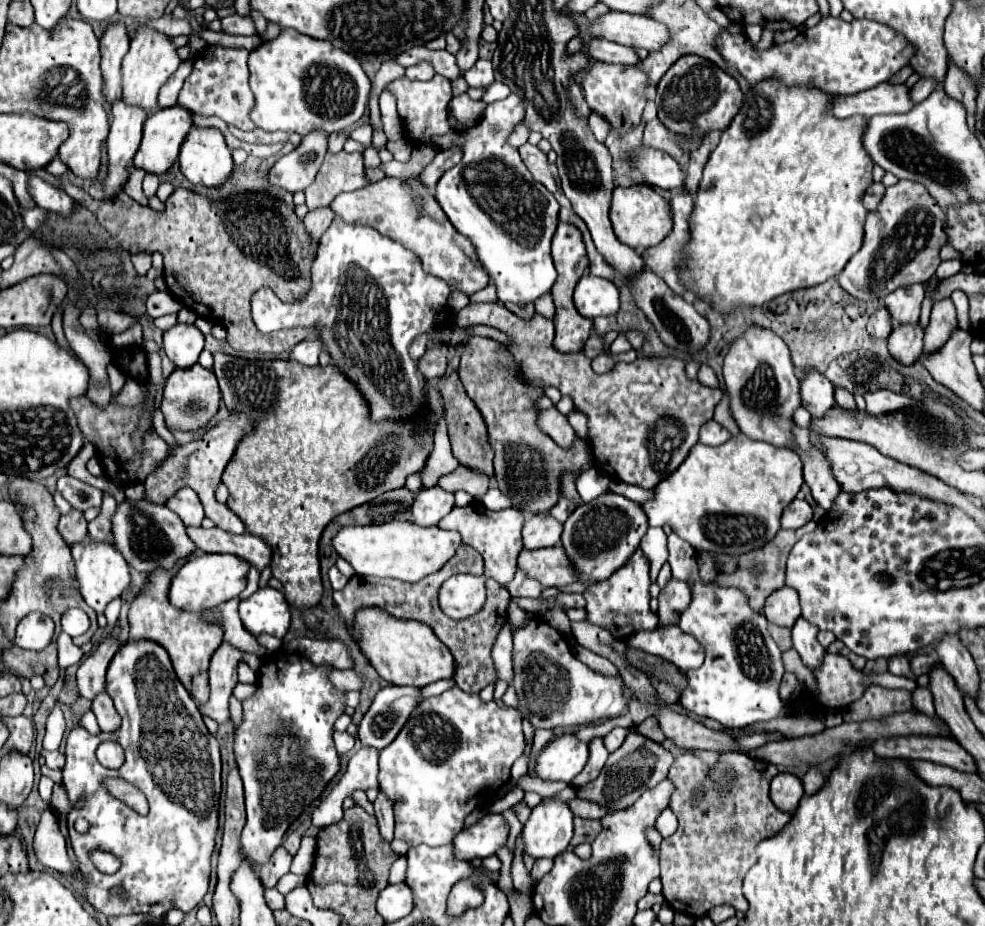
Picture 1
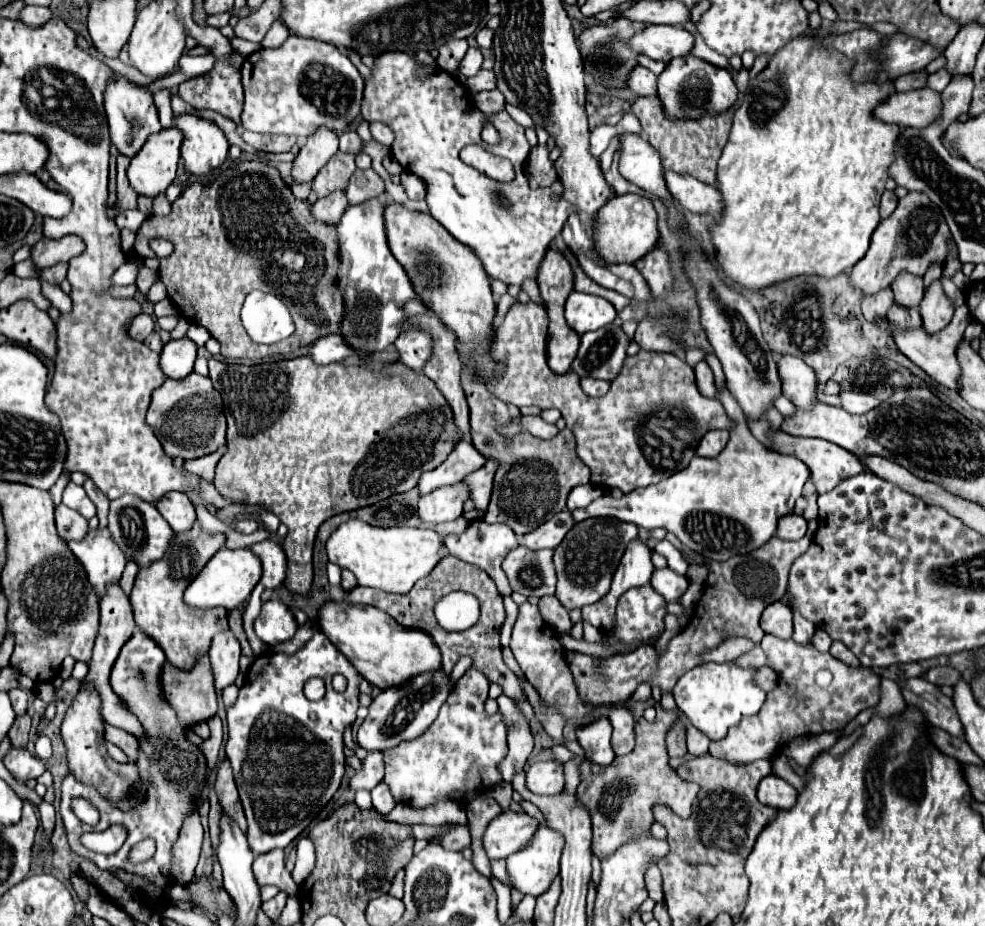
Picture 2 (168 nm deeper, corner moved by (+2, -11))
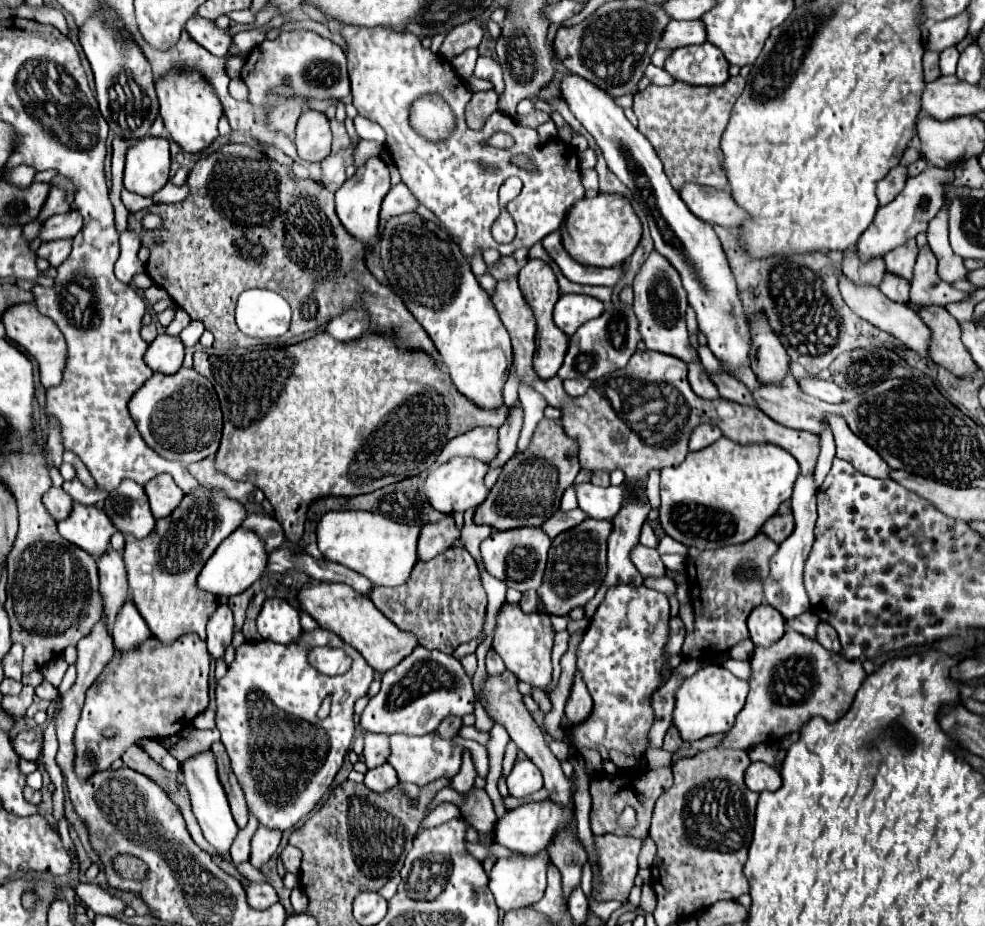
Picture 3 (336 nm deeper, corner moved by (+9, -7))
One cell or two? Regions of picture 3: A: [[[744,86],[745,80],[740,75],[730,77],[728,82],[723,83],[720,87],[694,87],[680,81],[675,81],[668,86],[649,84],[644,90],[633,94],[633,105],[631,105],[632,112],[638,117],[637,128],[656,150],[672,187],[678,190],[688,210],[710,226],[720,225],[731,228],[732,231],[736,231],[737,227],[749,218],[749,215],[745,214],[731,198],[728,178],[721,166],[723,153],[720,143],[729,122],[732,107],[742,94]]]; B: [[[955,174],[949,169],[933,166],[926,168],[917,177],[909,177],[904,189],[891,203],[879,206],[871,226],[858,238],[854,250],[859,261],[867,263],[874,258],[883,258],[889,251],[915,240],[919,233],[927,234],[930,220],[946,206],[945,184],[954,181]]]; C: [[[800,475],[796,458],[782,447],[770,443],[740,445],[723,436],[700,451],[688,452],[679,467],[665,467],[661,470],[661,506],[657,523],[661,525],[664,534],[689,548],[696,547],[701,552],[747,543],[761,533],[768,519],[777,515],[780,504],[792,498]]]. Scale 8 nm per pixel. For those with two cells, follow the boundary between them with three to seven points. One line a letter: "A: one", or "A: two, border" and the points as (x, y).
A: two, border (728, 188), (690, 181), (686, 182), (679, 190)
B: one
C: one

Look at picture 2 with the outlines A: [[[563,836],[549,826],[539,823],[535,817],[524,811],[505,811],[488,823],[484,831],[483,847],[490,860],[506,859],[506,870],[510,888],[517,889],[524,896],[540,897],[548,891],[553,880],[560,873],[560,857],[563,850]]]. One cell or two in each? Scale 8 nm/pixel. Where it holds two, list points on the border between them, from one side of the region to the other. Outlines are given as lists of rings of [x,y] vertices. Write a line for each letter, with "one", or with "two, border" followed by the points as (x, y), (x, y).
A: two, border (542, 825), (536, 830), (529, 844), (505, 858)

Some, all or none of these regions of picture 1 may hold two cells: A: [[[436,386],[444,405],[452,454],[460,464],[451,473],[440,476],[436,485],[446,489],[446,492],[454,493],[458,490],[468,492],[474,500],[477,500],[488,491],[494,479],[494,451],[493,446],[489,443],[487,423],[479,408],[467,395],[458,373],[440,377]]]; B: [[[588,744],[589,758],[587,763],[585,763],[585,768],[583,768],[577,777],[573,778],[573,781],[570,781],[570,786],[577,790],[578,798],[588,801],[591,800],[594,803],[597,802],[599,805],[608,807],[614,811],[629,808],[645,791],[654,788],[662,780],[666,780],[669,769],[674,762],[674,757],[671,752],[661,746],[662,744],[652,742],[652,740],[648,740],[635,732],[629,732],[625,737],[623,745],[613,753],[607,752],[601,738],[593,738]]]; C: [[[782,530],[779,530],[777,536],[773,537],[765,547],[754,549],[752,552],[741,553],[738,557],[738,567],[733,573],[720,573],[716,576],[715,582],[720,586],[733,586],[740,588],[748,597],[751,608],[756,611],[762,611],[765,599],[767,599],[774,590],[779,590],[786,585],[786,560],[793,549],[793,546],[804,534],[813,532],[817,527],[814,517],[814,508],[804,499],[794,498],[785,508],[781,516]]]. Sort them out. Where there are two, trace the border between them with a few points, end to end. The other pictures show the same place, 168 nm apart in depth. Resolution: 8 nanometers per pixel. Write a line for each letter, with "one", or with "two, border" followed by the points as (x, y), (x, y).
A: two, border (459, 465), (478, 470), (492, 480)
B: two, border (610, 753), (597, 777), (576, 789)
C: two, border (814, 519), (812, 518), (794, 529), (782, 529)

